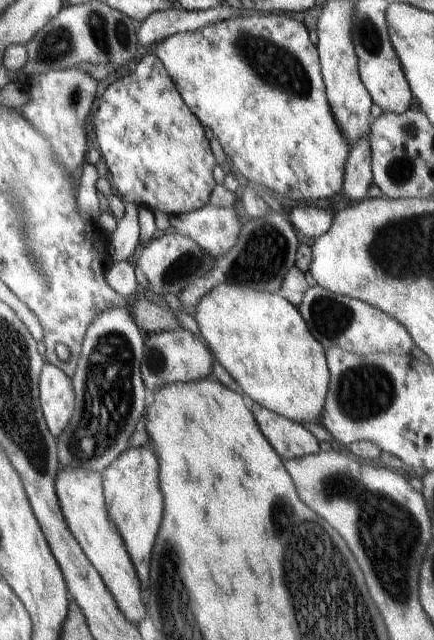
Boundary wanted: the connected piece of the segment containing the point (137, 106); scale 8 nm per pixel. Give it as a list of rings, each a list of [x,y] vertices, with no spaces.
[[[146,54],[134,64],[129,75],[111,83],[103,91],[93,117],[94,146],[108,165],[108,177],[126,203],[147,206],[169,216],[186,214],[208,204],[216,186],[213,167],[216,159],[205,136],[203,124],[185,105],[165,66],[155,54]]]

